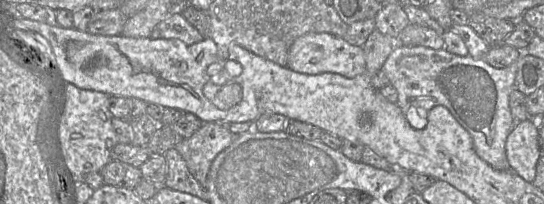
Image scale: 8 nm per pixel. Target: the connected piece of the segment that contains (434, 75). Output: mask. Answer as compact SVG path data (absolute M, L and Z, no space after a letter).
M396 46L381 70L385 72L398 92L397 104L408 119L411 108L429 111L434 106L444 106L450 110L457 121L470 133L473 138L477 155L493 168L508 171L510 165L506 155L506 139L517 122L511 113L509 96L516 87L517 61L506 68L494 68L484 58L458 56L443 49L432 49L425 46Z

